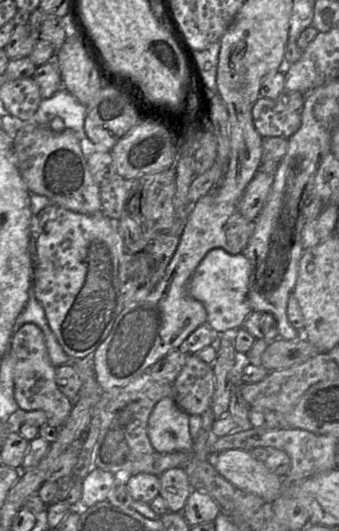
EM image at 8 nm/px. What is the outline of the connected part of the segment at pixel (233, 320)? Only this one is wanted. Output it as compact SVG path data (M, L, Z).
M216 248L207 253L194 271L189 283L189 295L200 301L207 312L206 324L216 335L233 334L243 328L252 308L248 301L250 263L243 253L231 255Z

